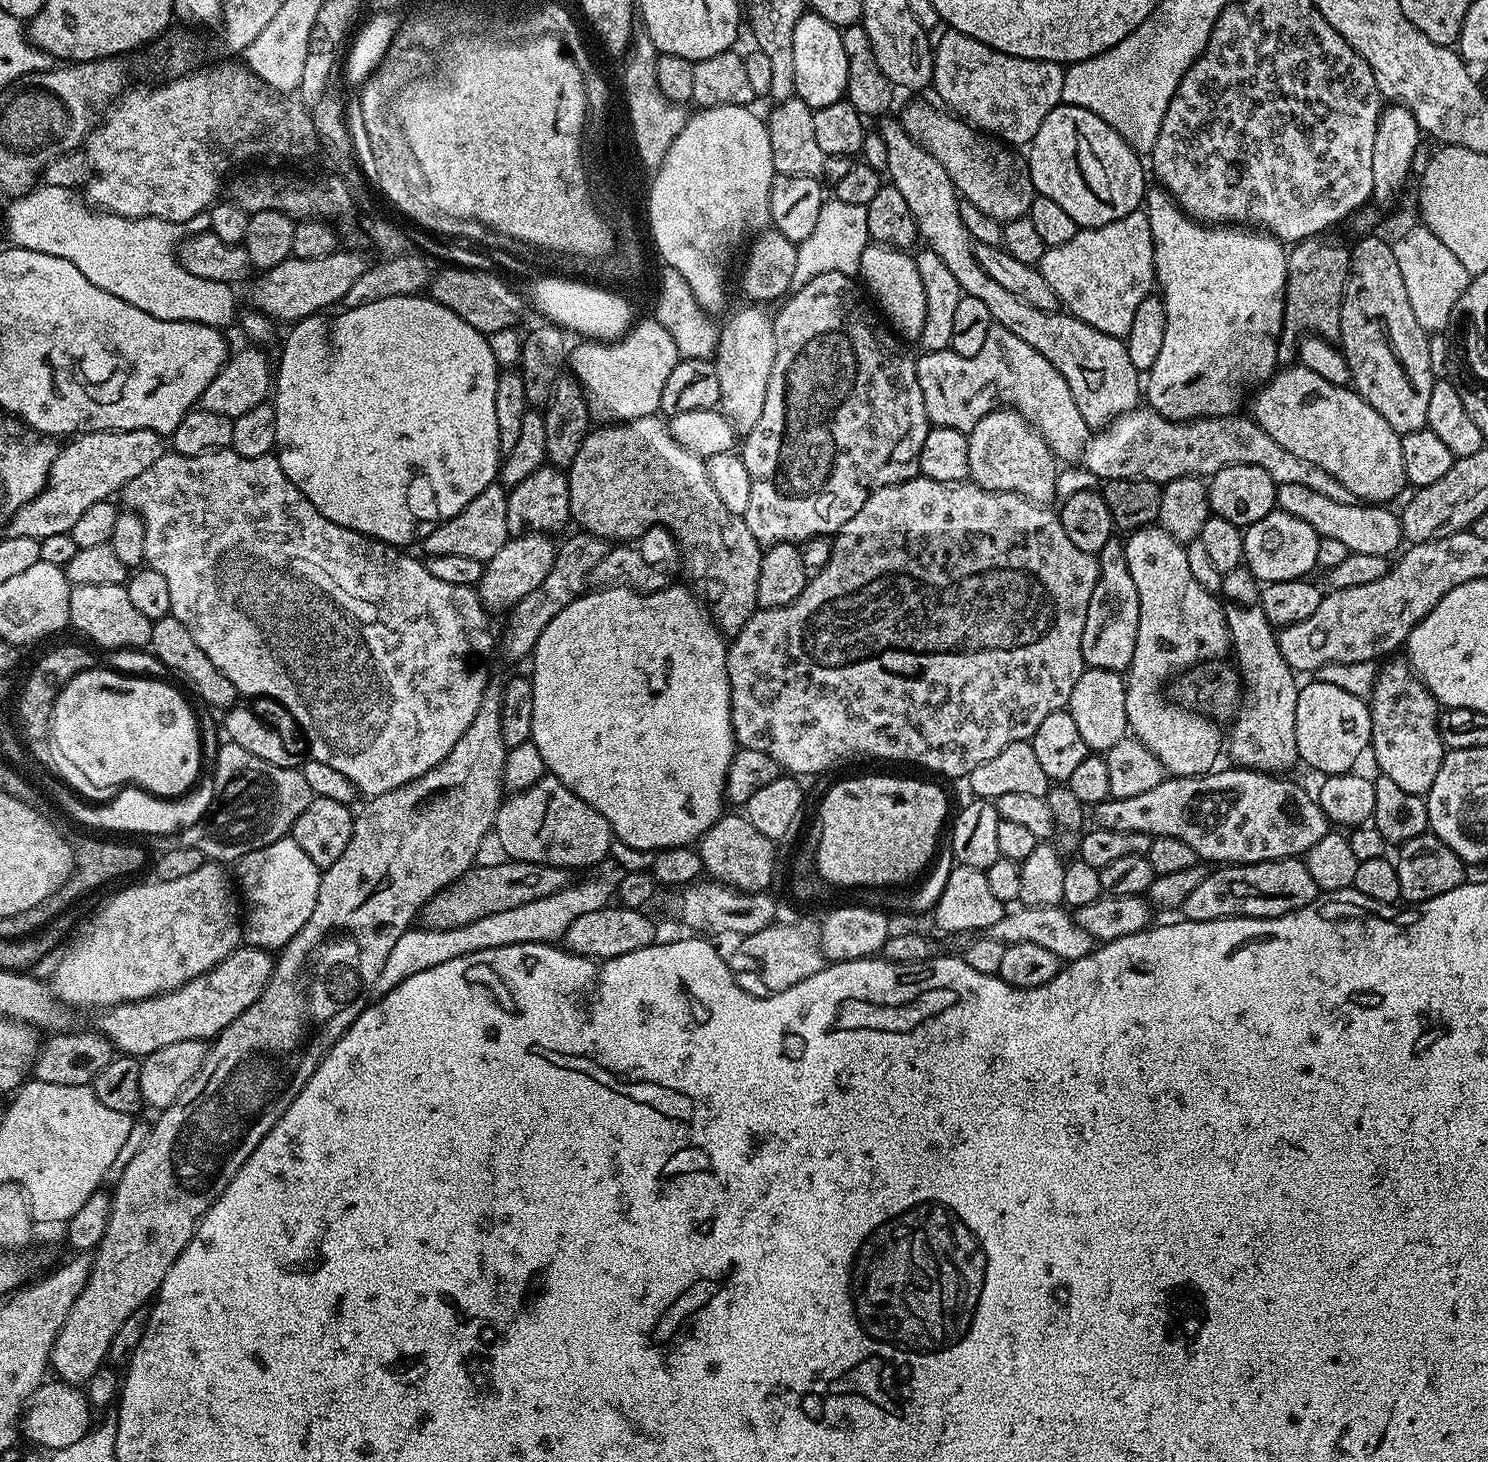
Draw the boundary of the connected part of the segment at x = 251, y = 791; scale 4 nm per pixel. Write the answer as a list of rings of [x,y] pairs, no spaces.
[[[231,742],[221,743],[214,768],[213,797],[209,808],[200,820],[182,832],[182,843],[194,850],[202,850],[205,858],[212,862],[235,862],[254,850],[262,850],[262,846],[270,846],[270,842],[285,839],[291,833],[294,822],[298,822],[298,814],[302,814],[302,810],[310,806],[313,798],[310,786],[306,786],[306,778],[299,767],[274,766],[262,758],[254,758],[250,750],[242,750],[242,746]]]

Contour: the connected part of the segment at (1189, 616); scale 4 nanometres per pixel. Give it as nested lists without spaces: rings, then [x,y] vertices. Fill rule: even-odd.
[[[1138,528],[1127,533],[1123,546],[1140,603],[1134,658],[1126,670],[1128,727],[1131,735],[1162,762],[1168,776],[1204,776],[1217,767],[1220,752],[1222,756],[1221,725],[1171,699],[1168,701],[1163,684],[1195,669],[1199,660],[1216,662],[1224,651],[1229,651],[1223,603],[1198,586],[1194,574],[1190,574],[1190,562],[1186,562],[1187,547],[1166,529]]]

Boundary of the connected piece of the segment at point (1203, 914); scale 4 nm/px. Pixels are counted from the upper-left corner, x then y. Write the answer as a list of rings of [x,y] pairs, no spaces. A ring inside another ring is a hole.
[[[1295,856],[1285,860],[1271,860],[1257,864],[1230,864],[1217,867],[1212,871],[1205,874],[1202,882],[1198,882],[1198,886],[1194,886],[1194,891],[1186,897],[1182,909],[1183,919],[1210,922],[1211,920],[1232,920],[1235,916],[1245,916],[1265,920],[1275,916],[1285,916],[1294,910],[1302,910],[1302,906],[1310,906],[1310,902],[1314,902],[1318,895],[1314,877],[1310,875],[1307,863]]]

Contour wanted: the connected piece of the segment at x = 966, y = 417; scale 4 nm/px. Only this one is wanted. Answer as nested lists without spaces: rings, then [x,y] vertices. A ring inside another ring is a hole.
[[[993,323],[990,333],[986,334],[985,345],[978,354],[965,358],[951,348],[942,351],[924,352],[916,361],[918,386],[922,386],[922,402],[926,402],[926,414],[929,425],[937,428],[949,428],[967,434],[983,416],[995,411],[1000,405],[1011,406],[1015,411],[1036,426],[1044,440],[1057,456],[1059,461],[1079,461],[1083,457],[1084,447],[1090,435],[1088,423],[1075,405],[1074,396],[1058,370],[1047,362],[1032,346],[1023,342],[998,323]]]

